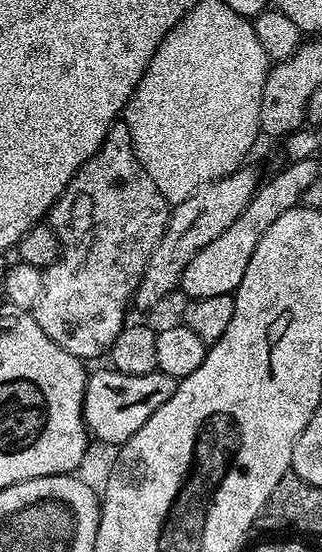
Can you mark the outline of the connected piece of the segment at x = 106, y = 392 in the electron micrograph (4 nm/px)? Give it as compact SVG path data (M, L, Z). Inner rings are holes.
M112 369L97 371L85 380L85 400L81 413L85 426L94 440L102 439L105 443L120 445L126 443L139 429L143 429L143 421L159 409L175 393L178 380L172 379L162 371L152 371L142 375L128 375Z

